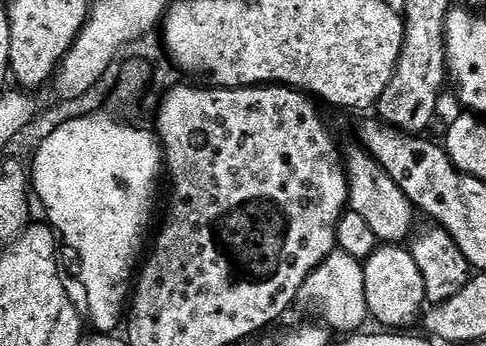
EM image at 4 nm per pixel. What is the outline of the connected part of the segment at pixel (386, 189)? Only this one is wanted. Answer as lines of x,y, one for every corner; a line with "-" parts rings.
363,148
347,151
346,173
348,176
348,205
351,210
358,212
366,224
370,224
370,232
384,244
404,244
413,237
412,201
402,192
402,188
386,173
375,158

